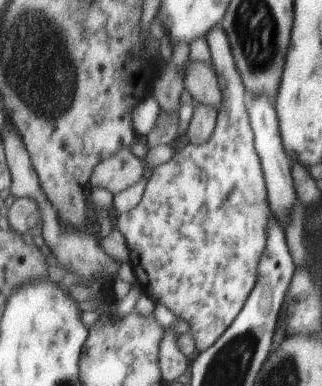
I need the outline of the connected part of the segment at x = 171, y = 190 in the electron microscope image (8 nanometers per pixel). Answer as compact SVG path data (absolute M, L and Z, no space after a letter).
M219 24L213 27L212 31L208 32L205 39L210 49L212 64L216 68L222 92L222 105L218 112L218 121L214 133L206 143L193 144L189 142L186 147L175 152L173 158L168 163L162 164L153 170L140 203L128 211L116 213L114 218L115 226L119 227L119 230L125 235L127 244L129 245L131 253L130 263L143 292L147 293L156 303L166 306L177 318L188 322L190 325L189 332L194 336L199 352L207 351L208 348L211 348L229 330L229 327L236 322L237 316L244 310L244 306L247 304L258 281L259 263L268 247L270 219L272 218L272 208L268 201L268 187L264 175L264 165L256 149L256 133L250 119L248 92L245 84L243 84L240 72L237 70L236 60L234 59L227 33L224 31L222 25Z

